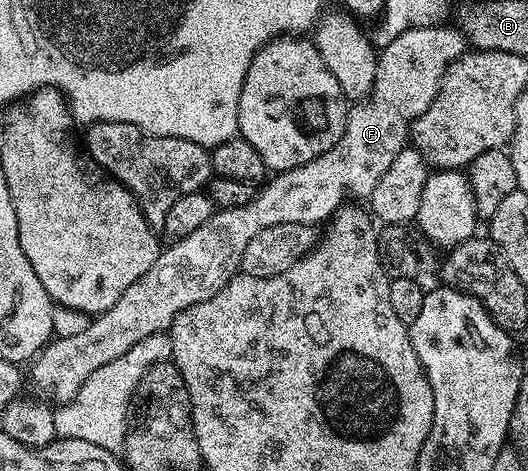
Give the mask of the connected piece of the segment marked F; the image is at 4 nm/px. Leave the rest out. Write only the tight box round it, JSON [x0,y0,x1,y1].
[28,25,468,405]

